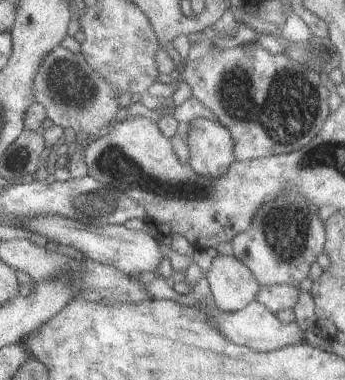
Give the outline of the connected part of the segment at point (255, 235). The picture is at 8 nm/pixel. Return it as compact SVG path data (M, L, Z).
M287 190L279 197L264 203L255 212L251 225L230 241L233 247L233 256L241 260L251 270L261 286L291 284L297 287L301 281L308 277L311 264L316 261L317 256L323 253L325 242L326 231L324 223L317 217L317 207L297 190Z

